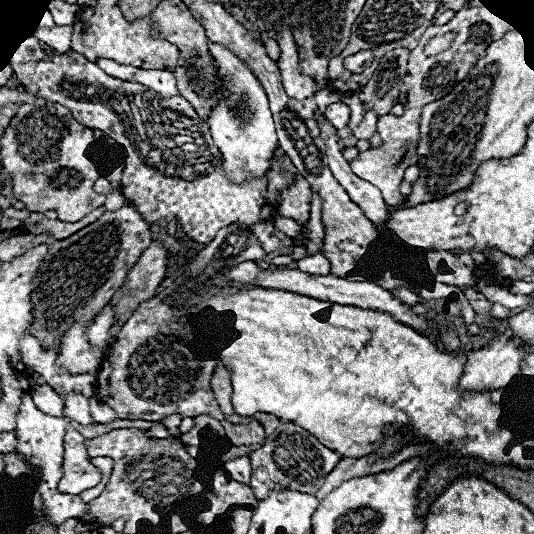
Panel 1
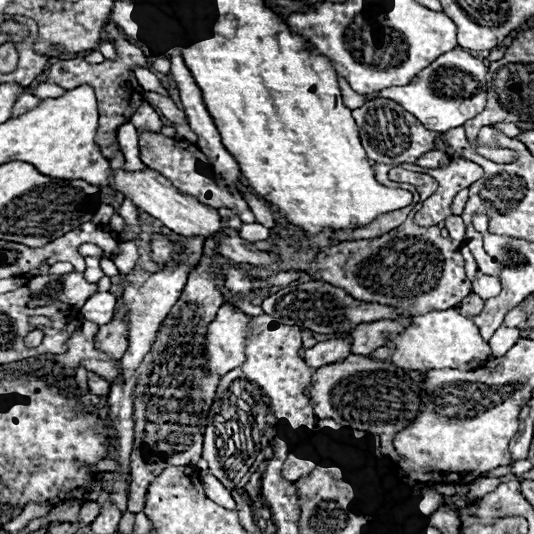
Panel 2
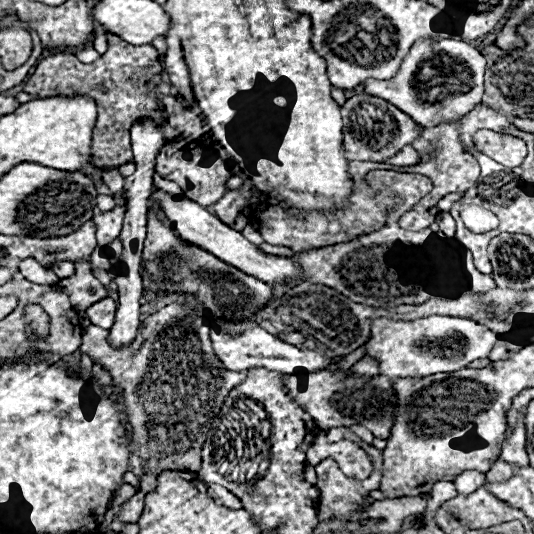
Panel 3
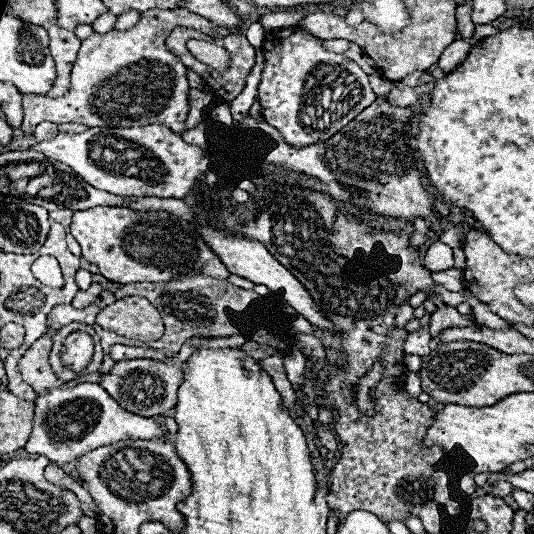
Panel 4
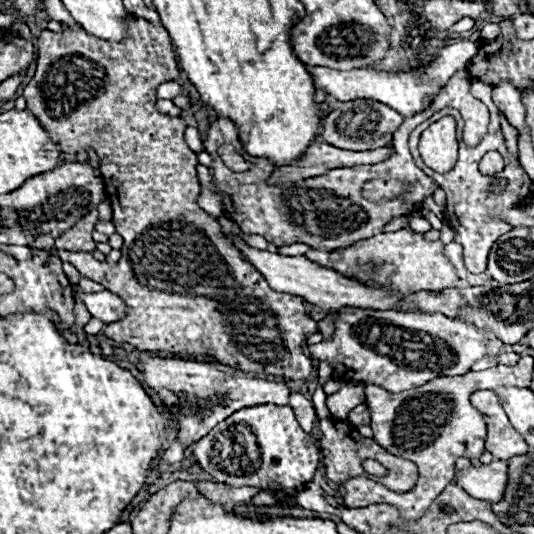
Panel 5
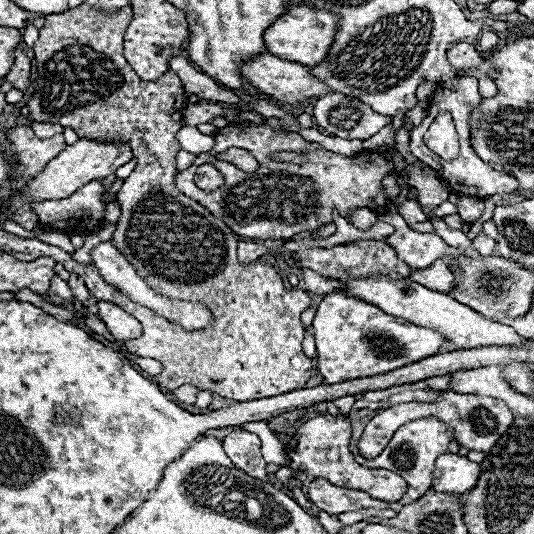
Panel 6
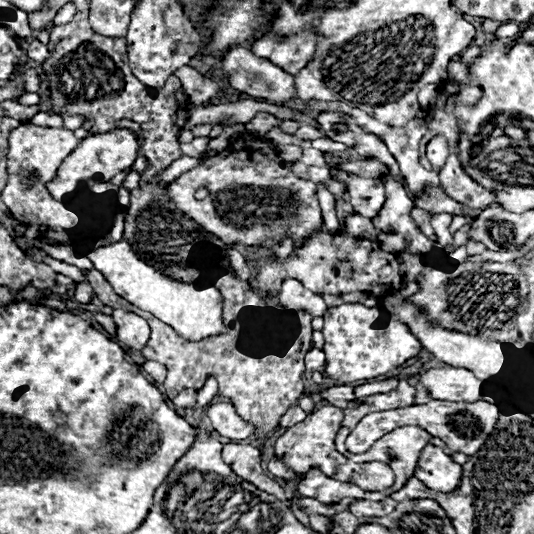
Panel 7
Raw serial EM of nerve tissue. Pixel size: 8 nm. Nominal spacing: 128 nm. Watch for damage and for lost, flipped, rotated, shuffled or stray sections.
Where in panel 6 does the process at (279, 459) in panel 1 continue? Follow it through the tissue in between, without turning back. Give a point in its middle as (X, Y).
(342, 115)

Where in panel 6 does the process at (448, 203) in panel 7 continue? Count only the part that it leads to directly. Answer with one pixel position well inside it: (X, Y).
(470, 210)

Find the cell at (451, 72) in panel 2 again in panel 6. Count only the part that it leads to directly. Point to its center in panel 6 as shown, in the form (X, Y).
(291, 83)

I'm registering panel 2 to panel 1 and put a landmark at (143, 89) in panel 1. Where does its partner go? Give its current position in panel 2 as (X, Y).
(221, 468)

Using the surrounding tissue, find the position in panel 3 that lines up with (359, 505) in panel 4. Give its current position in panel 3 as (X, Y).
(131, 51)

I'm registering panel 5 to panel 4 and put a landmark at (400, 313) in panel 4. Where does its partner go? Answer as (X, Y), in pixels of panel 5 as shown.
(128, 247)

